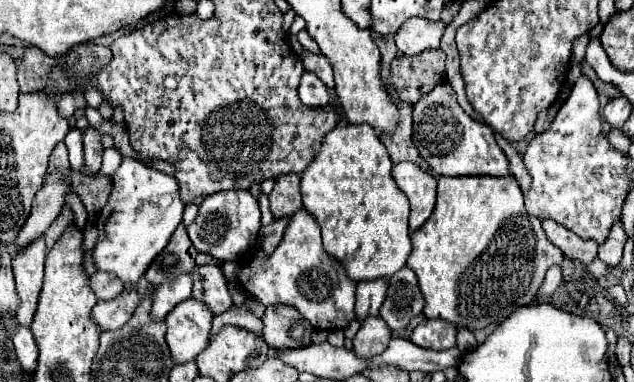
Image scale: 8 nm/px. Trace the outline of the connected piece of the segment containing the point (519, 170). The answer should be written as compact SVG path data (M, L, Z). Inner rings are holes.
M494 132L494 138L496 138L498 146L504 150L506 158L508 158L508 162L510 162L510 174L520 182L522 192L528 192L528 186L530 186L530 174L528 174L528 170L526 170L526 166L524 166L522 158L518 156L516 148L514 148L508 140L504 140L498 132Z

